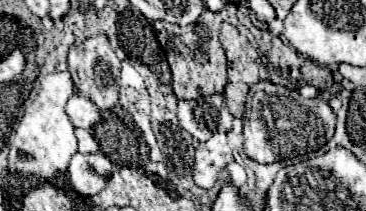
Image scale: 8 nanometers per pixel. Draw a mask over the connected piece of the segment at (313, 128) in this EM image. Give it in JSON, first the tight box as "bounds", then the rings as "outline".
{"bounds":[243,81,335,163],"outline":[[[261,81],[251,87],[245,103],[243,137],[245,153],[257,163],[275,163],[303,157],[319,151],[335,133],[335,113],[329,103],[315,99],[303,99],[297,91],[291,91],[269,81]]]}

